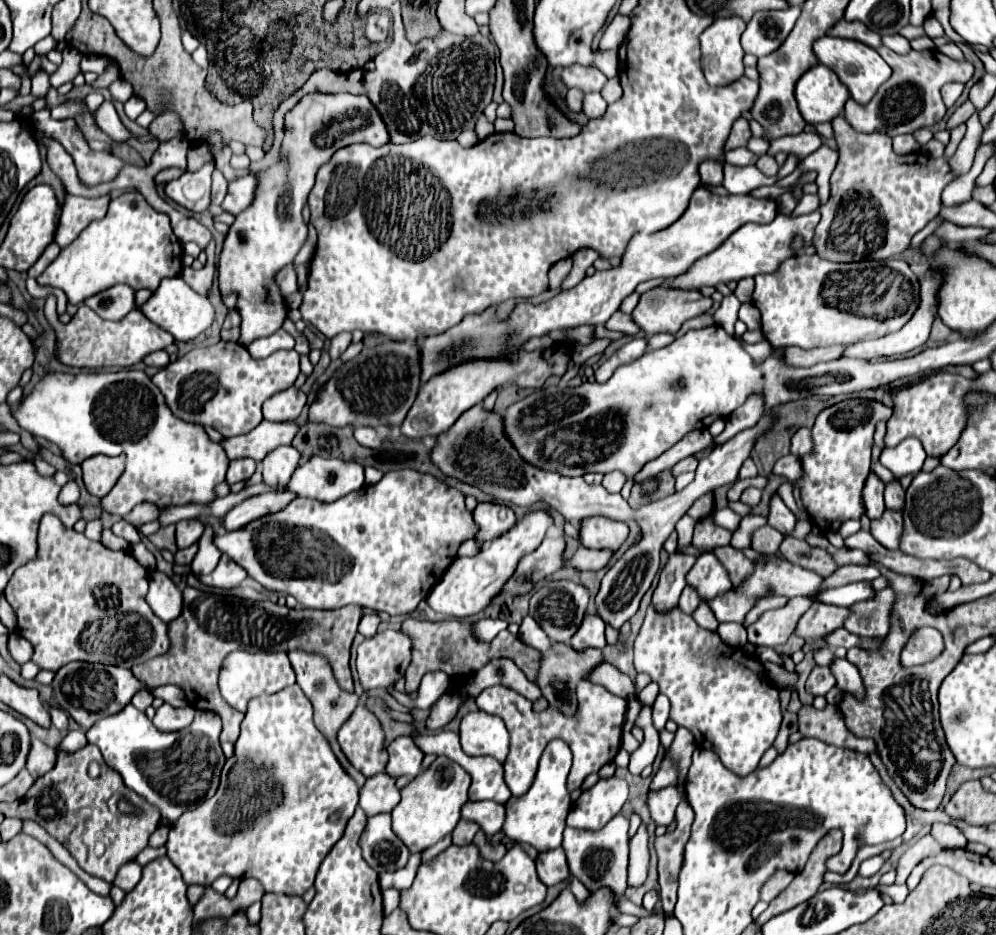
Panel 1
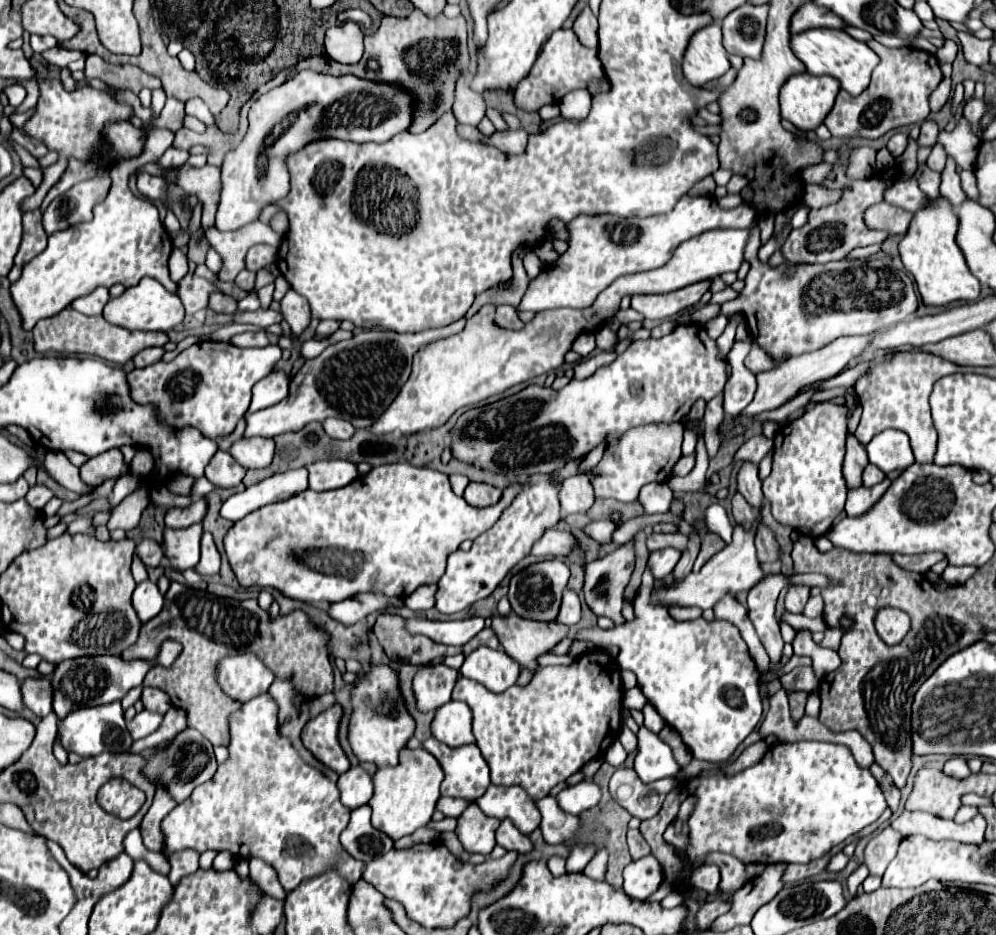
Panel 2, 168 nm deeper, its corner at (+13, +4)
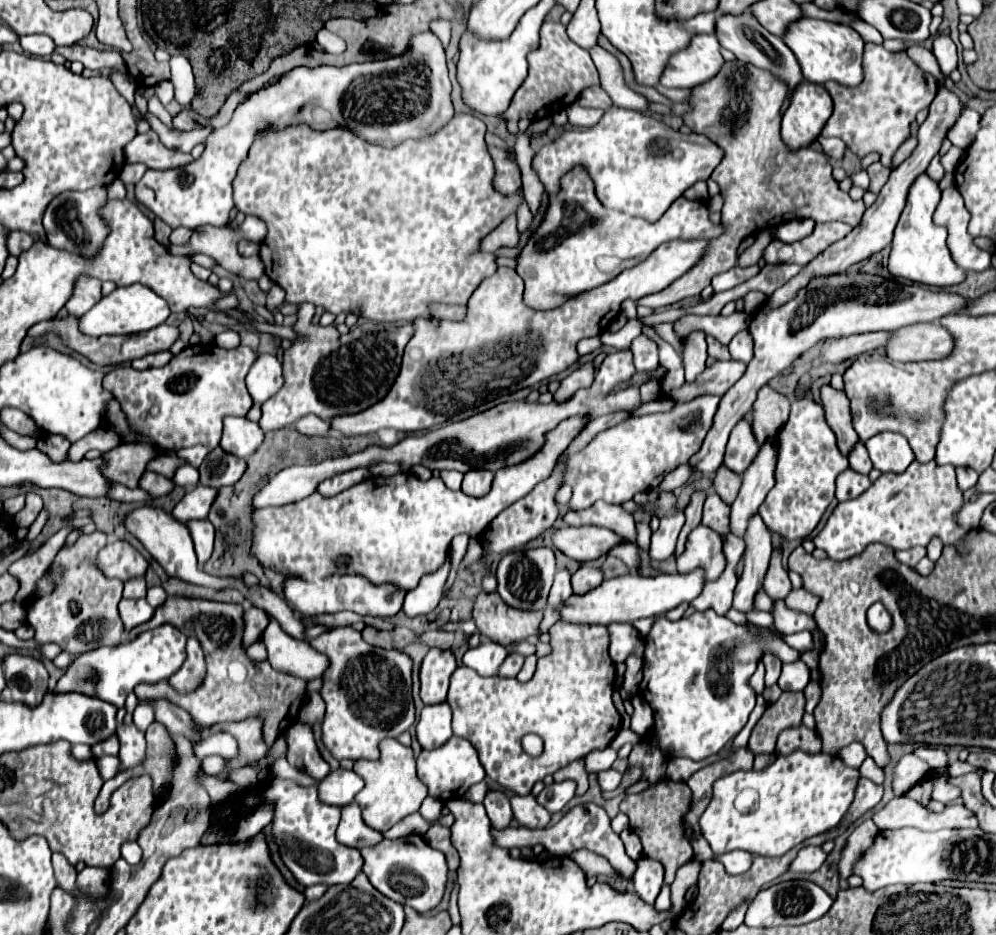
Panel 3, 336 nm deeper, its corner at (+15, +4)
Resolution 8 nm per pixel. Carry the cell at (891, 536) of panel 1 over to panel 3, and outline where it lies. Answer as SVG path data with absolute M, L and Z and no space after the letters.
M847 469L843 471L839 477L837 477L837 501L849 501L849 499L855 499L857 495L865 493L869 487L871 487L871 479L865 477L865 475L859 475L855 473L853 469Z

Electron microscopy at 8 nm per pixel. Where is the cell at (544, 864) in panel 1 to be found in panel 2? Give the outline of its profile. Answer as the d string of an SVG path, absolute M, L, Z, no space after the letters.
M501 819L501 825L497 829L497 843L503 845L507 851L517 853L527 853L533 847L531 841L509 819Z

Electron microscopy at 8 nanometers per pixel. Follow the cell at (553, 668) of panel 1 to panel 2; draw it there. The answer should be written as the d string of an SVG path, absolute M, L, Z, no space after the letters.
M515 613L505 617L493 615L491 629L495 631L505 653L517 659L521 667L533 671L537 671L535 659L567 635L567 627L559 621L531 621Z

